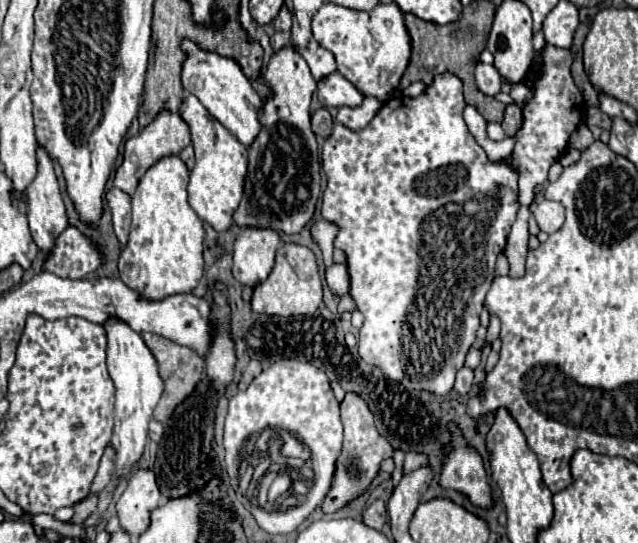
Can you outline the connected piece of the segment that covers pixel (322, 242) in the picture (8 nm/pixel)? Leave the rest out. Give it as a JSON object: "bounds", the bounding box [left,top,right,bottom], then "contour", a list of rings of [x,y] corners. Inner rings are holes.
{"bounds":[312,220,336,268],"contour":[[[320,220],[320,222],[316,222],[316,224],[312,226],[312,238],[314,238],[319,248],[322,248],[324,264],[328,268],[334,263],[334,236],[336,236],[336,226],[332,226],[330,222]]]}

